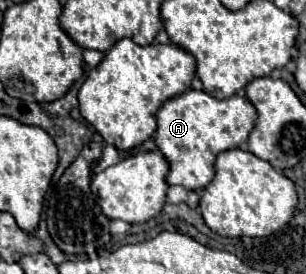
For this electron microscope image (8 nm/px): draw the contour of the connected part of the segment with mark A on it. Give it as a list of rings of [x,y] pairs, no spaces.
[[[191,90],[167,100],[157,112],[157,134],[155,144],[159,152],[169,162],[169,172],[165,182],[169,186],[183,186],[185,190],[201,192],[215,176],[213,162],[219,152],[241,148],[247,142],[249,132],[257,120],[253,104],[235,94],[225,100],[217,100],[203,90]]]

